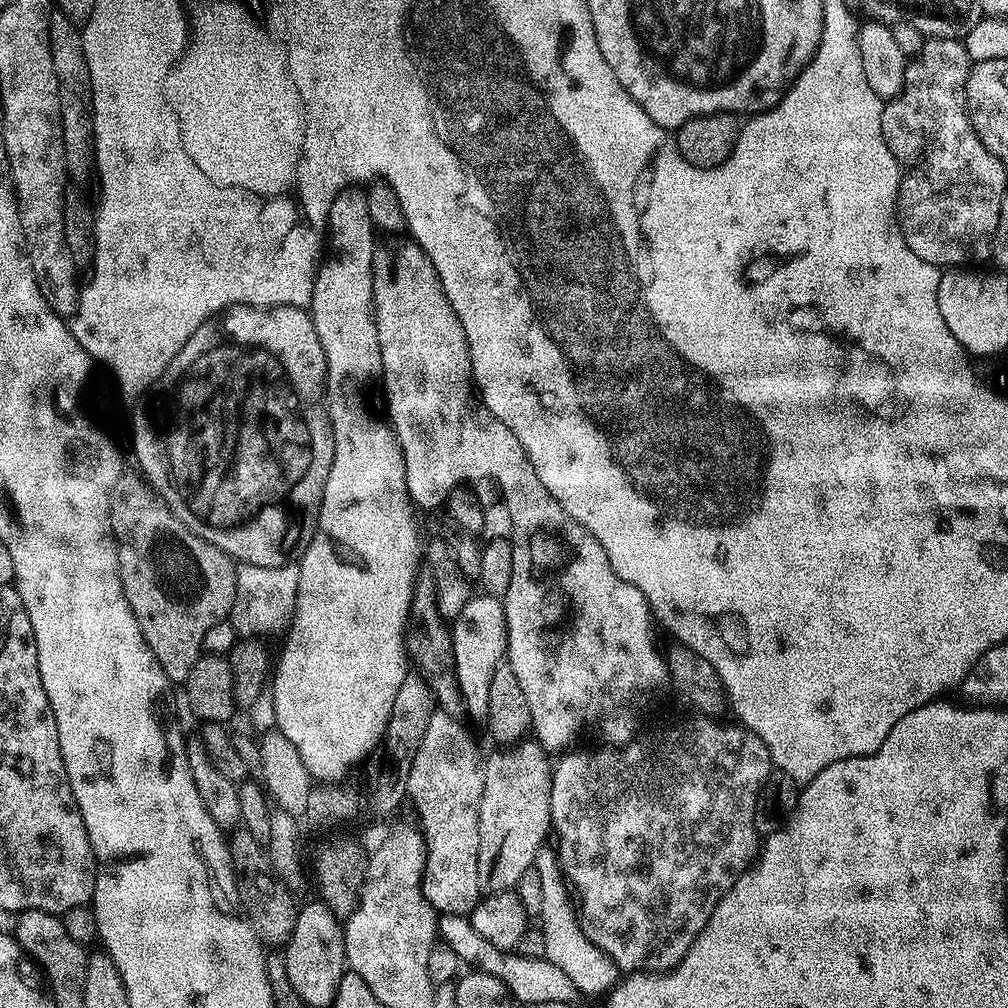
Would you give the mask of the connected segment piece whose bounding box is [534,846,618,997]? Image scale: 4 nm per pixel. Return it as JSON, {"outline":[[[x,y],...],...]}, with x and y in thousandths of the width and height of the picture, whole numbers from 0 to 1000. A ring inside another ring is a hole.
{"outline":[[[544,839],[535,841],[530,859],[538,867],[538,903],[534,910],[534,920],[542,931],[540,951],[550,954],[550,958],[554,958],[554,962],[558,962],[558,966],[562,966],[562,970],[565,970],[565,974],[569,974],[569,978],[580,989],[598,989],[613,975],[611,956],[600,944],[593,942],[593,938],[585,935],[585,931],[581,931],[578,921],[575,920],[569,893],[567,897],[563,890],[565,881],[556,864],[553,846]]]}

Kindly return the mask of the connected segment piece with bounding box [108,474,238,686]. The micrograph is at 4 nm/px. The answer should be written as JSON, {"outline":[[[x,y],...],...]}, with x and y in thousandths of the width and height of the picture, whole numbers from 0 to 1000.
{"outline":[[[124,470],[117,474],[111,483],[107,507],[111,532],[115,535],[119,576],[125,597],[129,597],[133,613],[137,613],[145,641],[149,641],[153,653],[157,653],[157,661],[161,661],[168,677],[179,681],[186,675],[188,665],[192,665],[192,657],[196,657],[202,647],[200,633],[204,633],[204,625],[227,614],[234,592],[236,560],[229,552],[216,546],[216,542],[204,538],[204,534],[196,534],[196,530],[192,530],[192,526],[185,523],[171,508],[171,504],[165,502],[165,498],[142,471],[134,471]]]}

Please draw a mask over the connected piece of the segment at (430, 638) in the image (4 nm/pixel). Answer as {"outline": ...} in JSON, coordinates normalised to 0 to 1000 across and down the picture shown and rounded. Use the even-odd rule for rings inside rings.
{"outline":[[[423,562],[418,563],[413,573],[413,583],[409,586],[407,618],[403,624],[403,646],[411,656],[412,662],[425,674],[434,699],[450,711],[459,711],[462,705],[458,685],[455,684],[454,669],[451,668],[448,624],[435,603],[433,575]]]}

